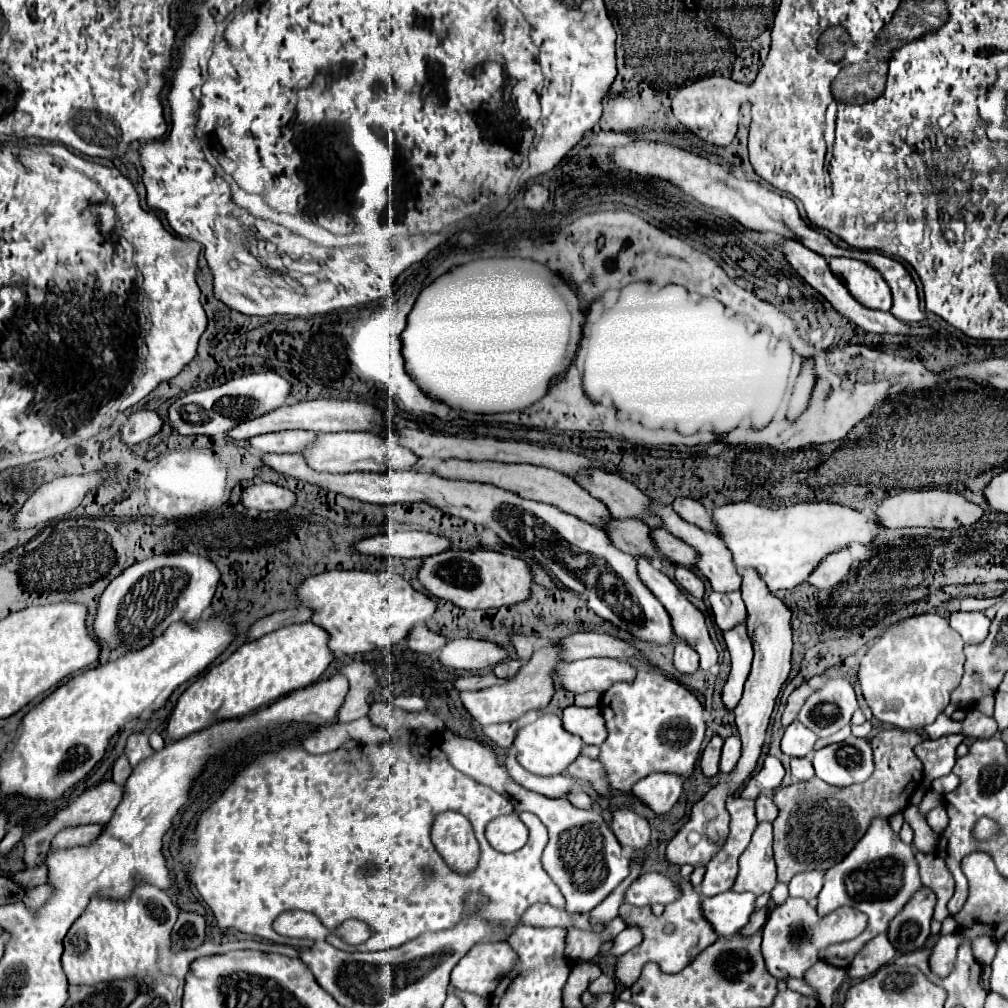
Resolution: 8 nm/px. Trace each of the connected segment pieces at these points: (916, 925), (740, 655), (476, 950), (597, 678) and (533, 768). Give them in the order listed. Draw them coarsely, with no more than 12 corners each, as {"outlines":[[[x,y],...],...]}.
{"outlines":[[[920,886],[892,918],[888,940],[898,954],[926,944],[936,894]],[[746,626],[724,634],[732,670],[722,688],[728,712],[736,708],[752,664]],[[506,942],[476,944],[454,966],[456,990],[490,996],[516,964]],[[586,658],[564,662],[560,684],[578,692],[606,692],[634,682],[626,660]],[[542,714],[518,730],[516,760],[540,776],[566,774],[584,742]]]}

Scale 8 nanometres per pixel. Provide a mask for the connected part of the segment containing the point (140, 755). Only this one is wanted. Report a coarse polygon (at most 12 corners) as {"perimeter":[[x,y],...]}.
{"perimeter":[[148,734],[128,736],[124,754],[136,766],[152,756]]}

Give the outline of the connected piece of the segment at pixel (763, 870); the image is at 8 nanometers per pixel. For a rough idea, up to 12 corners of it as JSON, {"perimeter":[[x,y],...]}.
{"perimeter":[[760,822],[740,856],[732,890],[756,896],[776,886],[772,824]]}

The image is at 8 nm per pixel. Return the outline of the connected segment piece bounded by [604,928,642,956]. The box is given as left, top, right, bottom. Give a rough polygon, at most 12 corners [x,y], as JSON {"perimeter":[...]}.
{"perimeter":[[626,928],[616,936],[612,954],[622,956],[642,942],[638,928]]}

